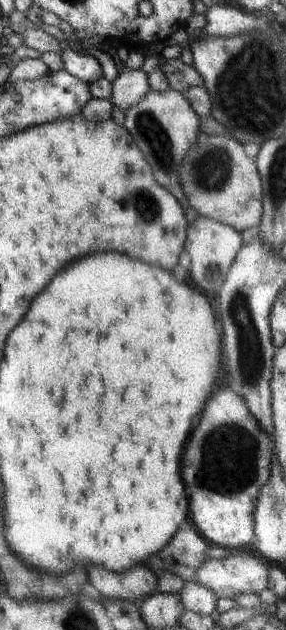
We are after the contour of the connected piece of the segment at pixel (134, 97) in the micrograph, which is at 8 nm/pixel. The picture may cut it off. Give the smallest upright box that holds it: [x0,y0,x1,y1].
[110,68,150,109]

